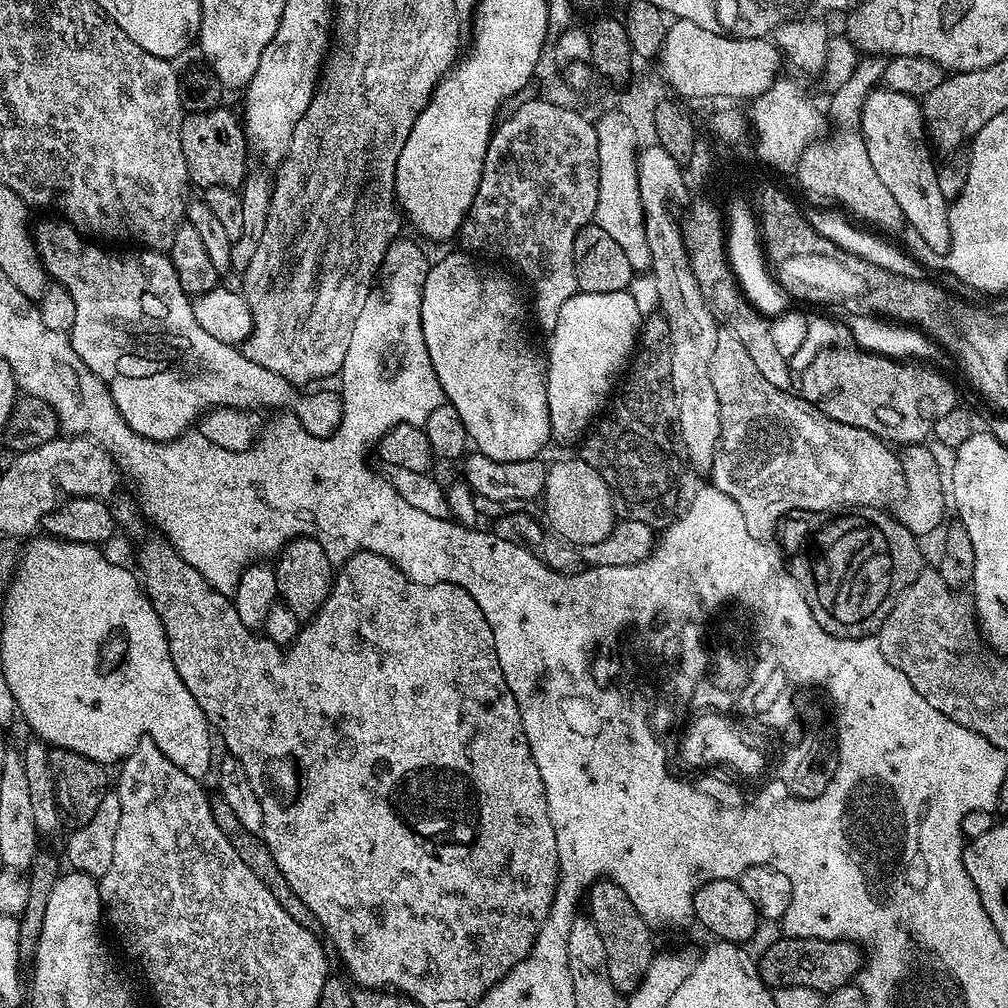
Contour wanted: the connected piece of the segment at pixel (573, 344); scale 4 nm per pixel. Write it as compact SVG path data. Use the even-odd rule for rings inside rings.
M628 290L614 294L577 291L570 302L562 306L558 322L550 329L552 345L546 351L546 402L550 410L553 441L579 441L601 415L604 399L613 395L617 387L616 375L625 371L640 334L640 304L632 294Z

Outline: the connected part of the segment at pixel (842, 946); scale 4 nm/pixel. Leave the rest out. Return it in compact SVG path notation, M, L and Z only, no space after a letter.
M779 938L761 956L758 956L760 977L769 988L806 986L810 990L827 994L857 979L862 967L861 945L850 940L823 940L822 938Z

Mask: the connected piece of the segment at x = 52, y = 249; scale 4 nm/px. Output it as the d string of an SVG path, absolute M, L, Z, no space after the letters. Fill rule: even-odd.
M51 219L42 221L37 228L35 225L34 243L36 245L36 253L40 256L41 262L44 263L44 268L47 270L49 277L55 283L61 284L70 294L70 298L74 298L74 322L72 323L72 331L70 333L74 354L108 387L108 393L118 410L118 414L122 414L122 418L126 422L126 426L130 426L130 430L134 430L138 435L147 440L159 440L161 442L177 440L179 436L189 431L209 408L247 408L249 410L280 408L276 410L290 410L291 415L296 416L300 425L312 436L331 436L340 427L340 419L344 411L340 405L339 395L335 391L312 392L309 396L299 396L296 393L299 391L297 391L289 380L282 378L274 370L266 370L262 366L258 366L258 362L250 362L250 358L246 358L243 351L237 345L218 342L218 338L214 338L211 334L206 334L206 330L202 330L202 326L198 326L198 322L194 318L192 300L182 290L182 282L178 282L178 274L172 265L171 255L150 248L128 250L132 252L107 252L104 249L107 247L85 238L63 219Z

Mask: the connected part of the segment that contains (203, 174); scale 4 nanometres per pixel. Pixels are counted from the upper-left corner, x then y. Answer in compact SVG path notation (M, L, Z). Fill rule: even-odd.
M227 106L206 110L205 113L187 113L180 133L182 134L182 158L186 158L188 179L197 189L210 186L226 186L239 189L250 171L248 156L250 145L244 134L243 123Z

